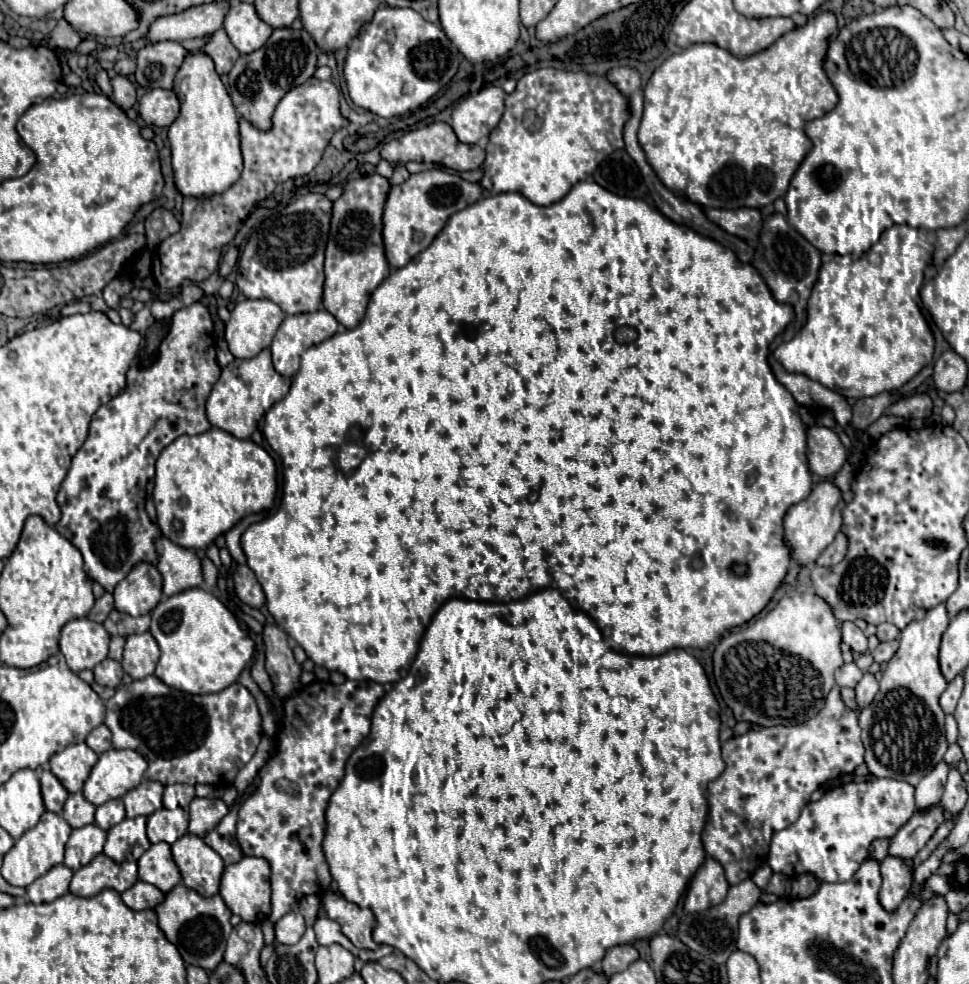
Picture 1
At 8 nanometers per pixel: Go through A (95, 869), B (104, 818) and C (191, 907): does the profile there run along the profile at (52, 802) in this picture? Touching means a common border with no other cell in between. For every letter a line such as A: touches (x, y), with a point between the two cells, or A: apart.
A: apart
B: apart
C: apart

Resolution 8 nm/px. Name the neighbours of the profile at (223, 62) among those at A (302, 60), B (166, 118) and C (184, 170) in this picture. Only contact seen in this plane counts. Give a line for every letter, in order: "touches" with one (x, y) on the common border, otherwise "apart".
A: touches (233, 64)
B: apart
C: touches (212, 60)

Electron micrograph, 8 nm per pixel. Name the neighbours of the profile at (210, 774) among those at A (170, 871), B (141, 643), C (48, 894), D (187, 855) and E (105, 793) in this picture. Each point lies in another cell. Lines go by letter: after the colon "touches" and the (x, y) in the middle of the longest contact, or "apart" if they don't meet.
A: apart
B: touches (144, 677)
C: apart
D: apart
E: touches (139, 753)

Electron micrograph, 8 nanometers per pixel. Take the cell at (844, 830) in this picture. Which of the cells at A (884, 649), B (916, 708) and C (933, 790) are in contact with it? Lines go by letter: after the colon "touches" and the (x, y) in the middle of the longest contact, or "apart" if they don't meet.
A: apart
B: touches (896, 779)
C: touches (914, 799)

